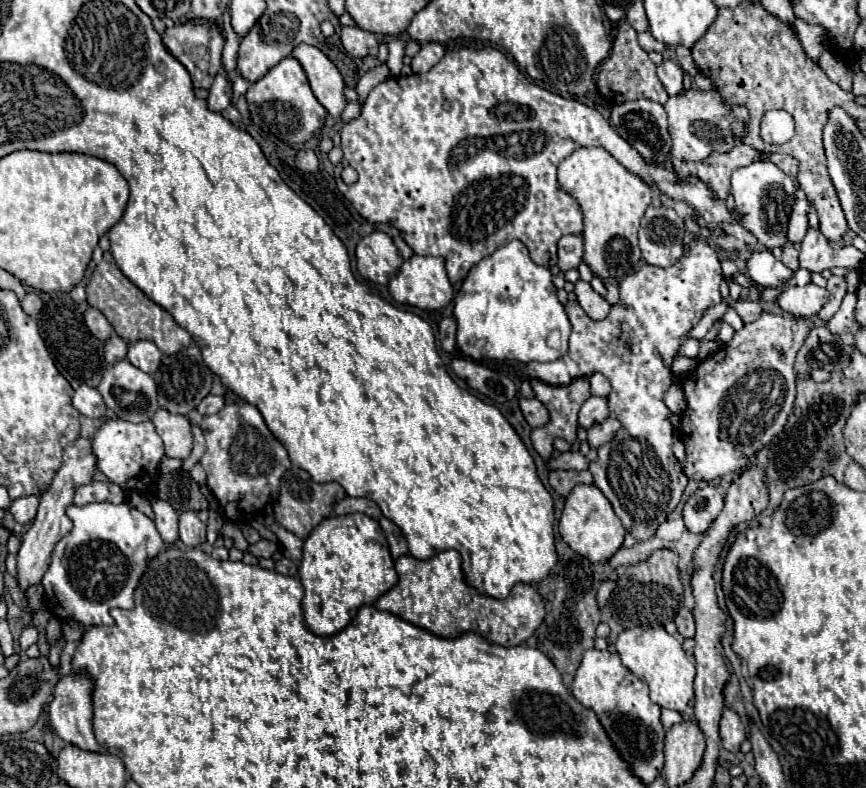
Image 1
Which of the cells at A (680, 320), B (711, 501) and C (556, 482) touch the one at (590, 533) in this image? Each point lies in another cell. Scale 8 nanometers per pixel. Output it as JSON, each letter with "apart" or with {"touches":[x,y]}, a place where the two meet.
{"A":{"touches":[611,505]},"B":"apart","C":{"touches":[577,484]}}

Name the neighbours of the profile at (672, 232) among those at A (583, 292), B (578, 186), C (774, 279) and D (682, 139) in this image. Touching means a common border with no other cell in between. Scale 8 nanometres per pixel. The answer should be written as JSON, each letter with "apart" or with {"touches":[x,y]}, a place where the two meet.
{"A":"apart","B":{"touches":[638,231]},"C":"apart","D":"apart"}

